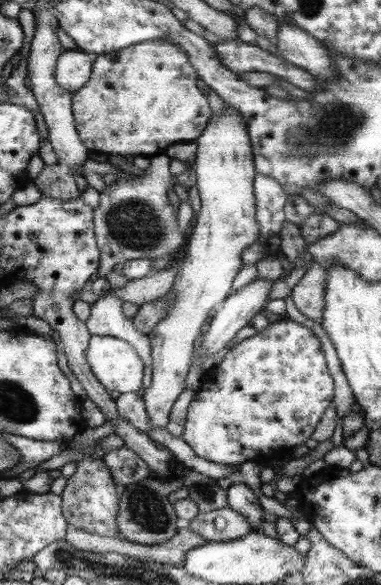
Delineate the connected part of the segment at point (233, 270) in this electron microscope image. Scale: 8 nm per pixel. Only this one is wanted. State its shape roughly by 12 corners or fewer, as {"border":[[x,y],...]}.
{"border":[[246,121],[197,143],[201,201],[166,315],[148,334],[149,422],[165,428],[195,340],[259,241]]}

